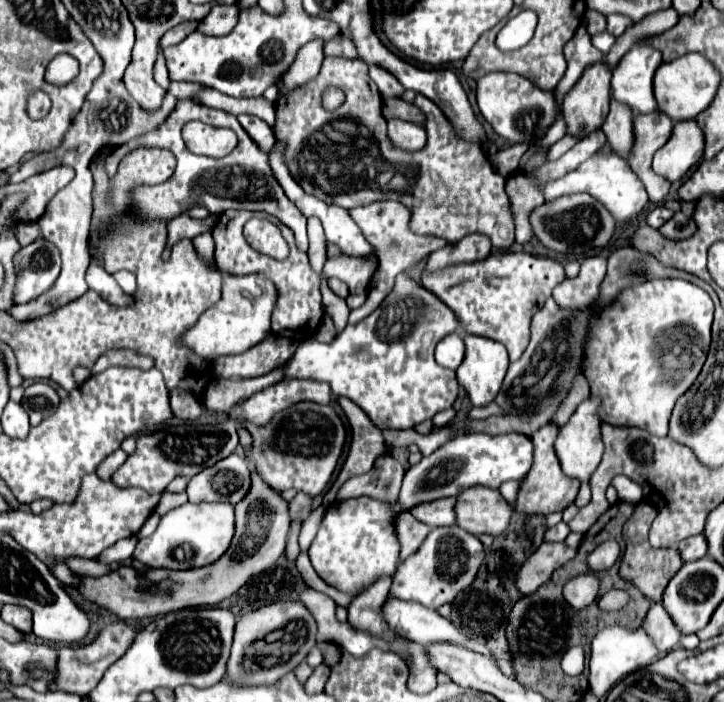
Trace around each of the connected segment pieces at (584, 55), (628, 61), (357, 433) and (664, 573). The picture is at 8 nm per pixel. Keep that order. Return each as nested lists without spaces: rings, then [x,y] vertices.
[[[581,24],[581,26],[577,28],[577,34],[565,44],[563,54],[565,54],[565,60],[567,60],[567,72],[565,72],[563,80],[557,84],[557,88],[555,88],[555,102],[557,102],[557,108],[561,108],[565,94],[575,86],[575,82],[577,82],[579,76],[581,76],[581,72],[583,72],[591,62],[595,62],[597,58],[599,58],[599,60],[603,58],[603,52],[599,52],[597,48],[591,46],[591,36],[589,36],[585,24]]]
[[[639,38],[613,70],[611,96],[617,102],[629,106],[633,112],[655,112],[657,102],[653,94],[653,74],[659,64],[661,52],[653,48],[647,38]]]
[[[339,398],[339,404],[343,406],[343,410],[351,422],[353,442],[351,442],[349,456],[347,456],[337,480],[333,482],[333,486],[327,490],[327,494],[323,498],[325,508],[337,500],[337,490],[343,486],[343,482],[347,478],[369,472],[375,466],[377,458],[391,454],[391,448],[385,442],[381,430],[371,422],[371,418],[353,400]]]
[[[639,502],[635,506],[633,516],[627,520],[627,526],[623,530],[627,530],[627,548],[625,548],[625,556],[621,562],[621,576],[631,580],[647,598],[651,598],[653,602],[659,602],[663,596],[665,586],[669,584],[669,580],[677,574],[677,570],[683,566],[681,556],[677,554],[677,548],[653,548],[649,546],[649,526],[653,524],[653,518],[657,516],[657,508],[649,502]]]

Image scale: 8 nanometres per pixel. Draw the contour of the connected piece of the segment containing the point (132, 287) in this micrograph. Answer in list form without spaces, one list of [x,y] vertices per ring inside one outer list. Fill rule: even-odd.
[[[122,270],[115,272],[113,278],[117,280],[117,284],[121,286],[122,290],[127,294],[134,294],[137,289],[136,277],[129,273],[129,271]]]

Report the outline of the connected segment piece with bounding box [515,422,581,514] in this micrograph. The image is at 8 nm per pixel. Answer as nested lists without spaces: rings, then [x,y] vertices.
[[[549,422],[541,430],[537,430],[537,434],[531,436],[531,440],[535,444],[535,462],[533,462],[533,468],[529,470],[529,474],[525,476],[519,498],[515,502],[517,512],[551,514],[551,512],[557,512],[557,510],[565,510],[577,498],[581,482],[577,478],[569,478],[569,476],[563,474],[563,470],[559,466],[559,458],[553,452],[553,442],[555,442],[555,438],[559,434],[559,428],[561,426],[557,426],[555,422]]]

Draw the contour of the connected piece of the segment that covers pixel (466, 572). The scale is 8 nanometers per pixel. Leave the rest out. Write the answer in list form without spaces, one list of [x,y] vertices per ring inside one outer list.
[[[459,526],[433,528],[427,540],[421,544],[417,554],[403,560],[393,576],[393,584],[389,590],[389,598],[413,600],[423,604],[425,608],[437,610],[443,604],[451,604],[459,592],[473,584],[477,570],[485,560],[483,544],[477,536],[461,530]]]

